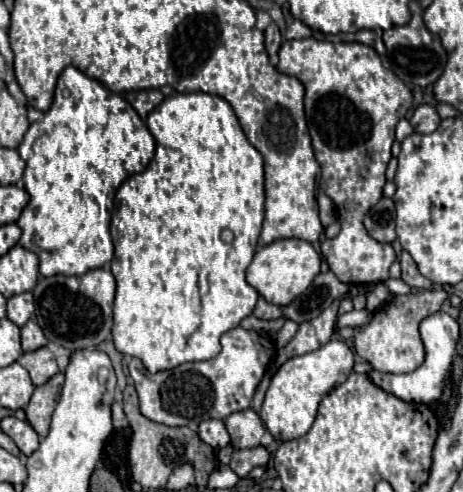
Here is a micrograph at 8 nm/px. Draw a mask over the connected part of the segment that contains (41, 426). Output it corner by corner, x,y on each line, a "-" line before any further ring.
55,374
45,386
35,388
31,402
25,408
27,422
33,426
33,430
39,434
39,438
45,438
49,432
51,424
51,414
61,398
61,388
63,388
63,374

